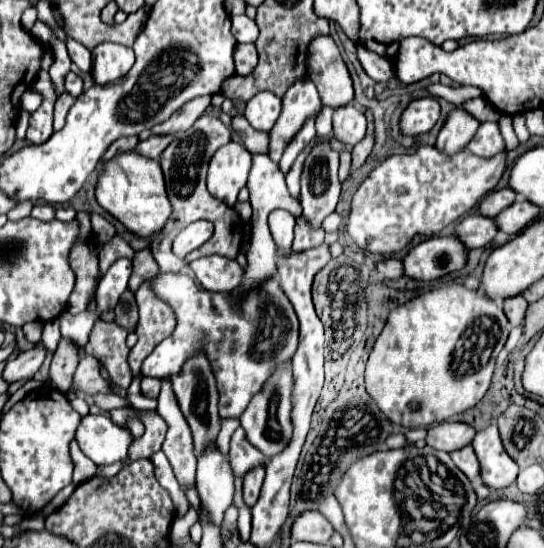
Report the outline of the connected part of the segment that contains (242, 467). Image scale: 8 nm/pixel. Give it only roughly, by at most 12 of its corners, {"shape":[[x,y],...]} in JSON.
{"shape":[[242,428],[232,434],[230,458],[236,476],[264,462]]}

